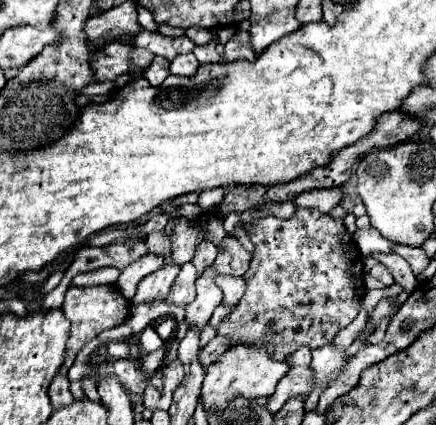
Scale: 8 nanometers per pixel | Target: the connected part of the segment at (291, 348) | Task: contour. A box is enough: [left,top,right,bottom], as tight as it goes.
[217,208,367,360]

